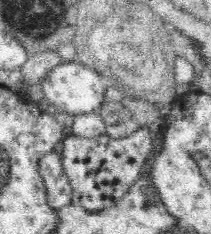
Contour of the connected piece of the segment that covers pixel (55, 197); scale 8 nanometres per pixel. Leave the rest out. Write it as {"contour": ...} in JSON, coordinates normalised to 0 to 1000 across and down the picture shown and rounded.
{"contour":[[[284,645],[223,658],[190,697],[190,735],[227,808],[232,863],[270,902],[346,868],[346,803],[303,718]]]}

